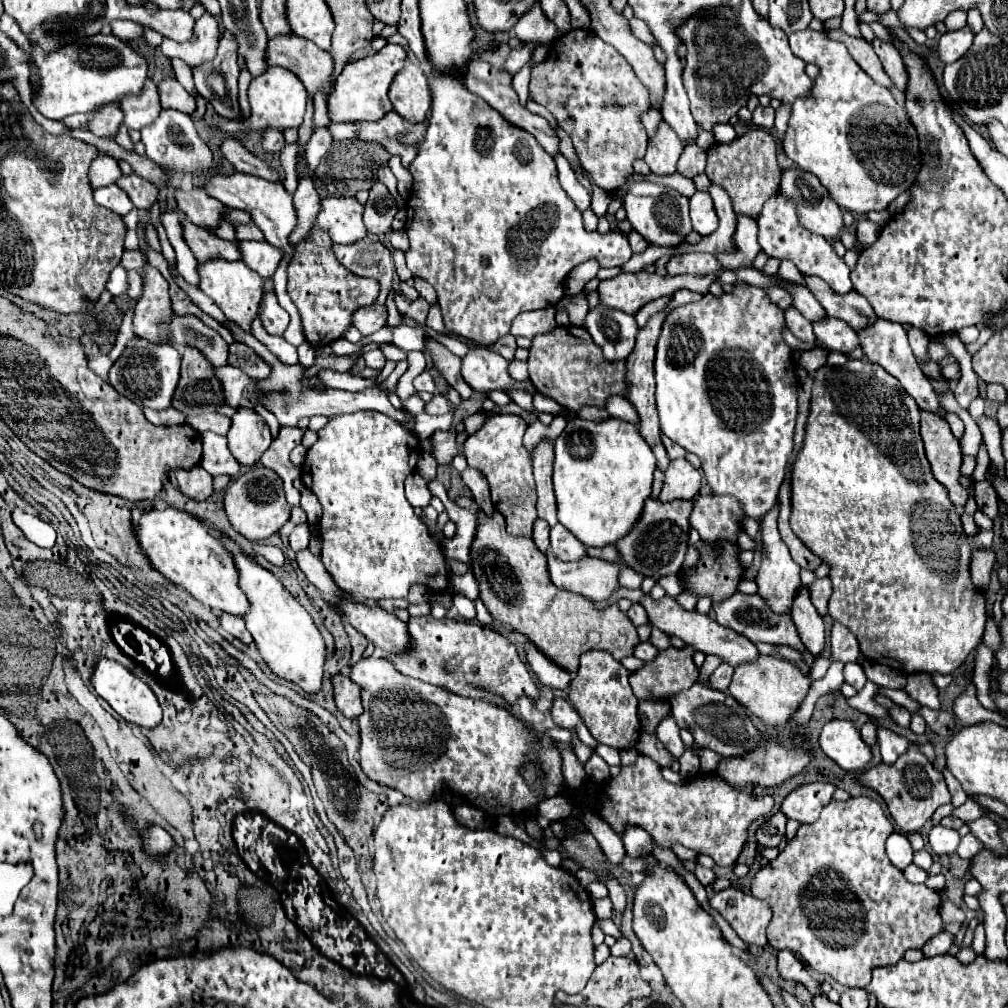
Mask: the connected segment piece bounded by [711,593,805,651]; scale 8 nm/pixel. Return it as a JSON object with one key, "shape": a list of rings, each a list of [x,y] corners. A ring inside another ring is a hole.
{"shape":[[[733,593],[729,599],[721,601],[721,603],[713,603],[711,611],[715,615],[715,621],[723,627],[733,629],[735,633],[753,639],[753,641],[765,641],[765,643],[773,643],[773,645],[789,645],[797,651],[805,651],[805,647],[801,645],[801,639],[797,639],[797,631],[791,623],[791,615],[773,615],[773,611],[769,611],[769,607],[765,607],[765,601],[759,595],[745,595],[745,593]]]}

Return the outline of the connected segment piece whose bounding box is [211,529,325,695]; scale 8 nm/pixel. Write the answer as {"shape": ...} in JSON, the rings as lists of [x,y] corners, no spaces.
{"shape":[[[211,529],[213,535],[233,553],[235,565],[241,575],[241,589],[245,591],[251,609],[249,615],[245,615],[245,625],[249,633],[253,635],[253,641],[265,661],[265,665],[281,679],[291,681],[299,685],[307,695],[315,695],[321,691],[321,679],[323,679],[323,663],[325,663],[325,641],[319,633],[319,629],[313,625],[311,615],[297,603],[297,599],[281,585],[281,581],[267,569],[263,569],[259,563],[247,561],[241,553],[235,541],[221,535],[219,531]]]}

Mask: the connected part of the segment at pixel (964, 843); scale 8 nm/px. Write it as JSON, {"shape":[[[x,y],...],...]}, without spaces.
{"shape":[[[971,833],[961,839],[959,849],[957,849],[957,853],[959,853],[961,859],[973,859],[973,857],[979,855],[981,851],[983,851],[983,843],[981,843],[977,837],[973,837]]]}

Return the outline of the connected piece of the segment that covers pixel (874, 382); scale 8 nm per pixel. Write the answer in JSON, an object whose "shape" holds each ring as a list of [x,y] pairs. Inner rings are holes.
{"shape":[[[867,359],[847,361],[843,367],[821,367],[815,373],[813,383],[813,397],[811,397],[811,413],[807,421],[807,435],[803,449],[797,455],[797,461],[791,469],[791,527],[795,535],[811,549],[823,563],[829,565],[829,579],[833,583],[833,595],[829,599],[829,615],[843,623],[853,635],[857,635],[861,653],[875,661],[885,663],[893,669],[905,673],[931,673],[939,671],[943,675],[953,673],[963,665],[967,655],[977,649],[983,639],[985,631],[985,597],[973,585],[969,565],[971,565],[971,551],[969,539],[961,527],[961,517],[953,507],[945,487],[933,477],[929,461],[923,451],[923,441],[919,435],[919,407],[911,395],[901,389],[897,379],[883,371],[883,367],[869,363]]]}

